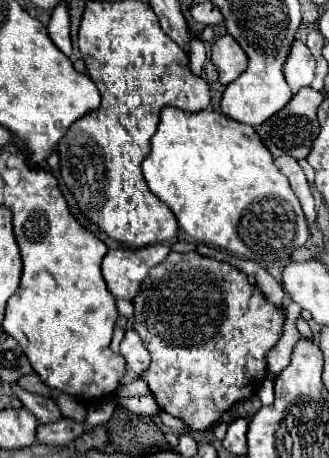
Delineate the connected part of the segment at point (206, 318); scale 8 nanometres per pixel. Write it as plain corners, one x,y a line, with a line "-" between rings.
172,251
168,255
168,259
164,259
158,267
150,269
150,275
146,275
138,295
134,297
134,331
142,337
146,349
152,355
152,363
150,363
148,371
142,375
142,379
148,383
148,387
150,387
150,391
152,391
152,395
154,395
158,407
160,407
160,411
164,411
164,413
168,413
172,417
178,417
192,431
206,431
208,427
212,427
230,409
230,405
234,405
236,401
246,399
246,397
250,397
252,393
258,391
258,387
262,385
262,381
266,377
266,353
278,343
278,339
282,335
282,325
284,325
284,317
282,317
280,309
270,305
264,299
264,295
260,293
260,289
248,283
248,277
242,271
238,271
230,263
216,261
212,257
202,257
196,251
192,251
192,253
174,253

